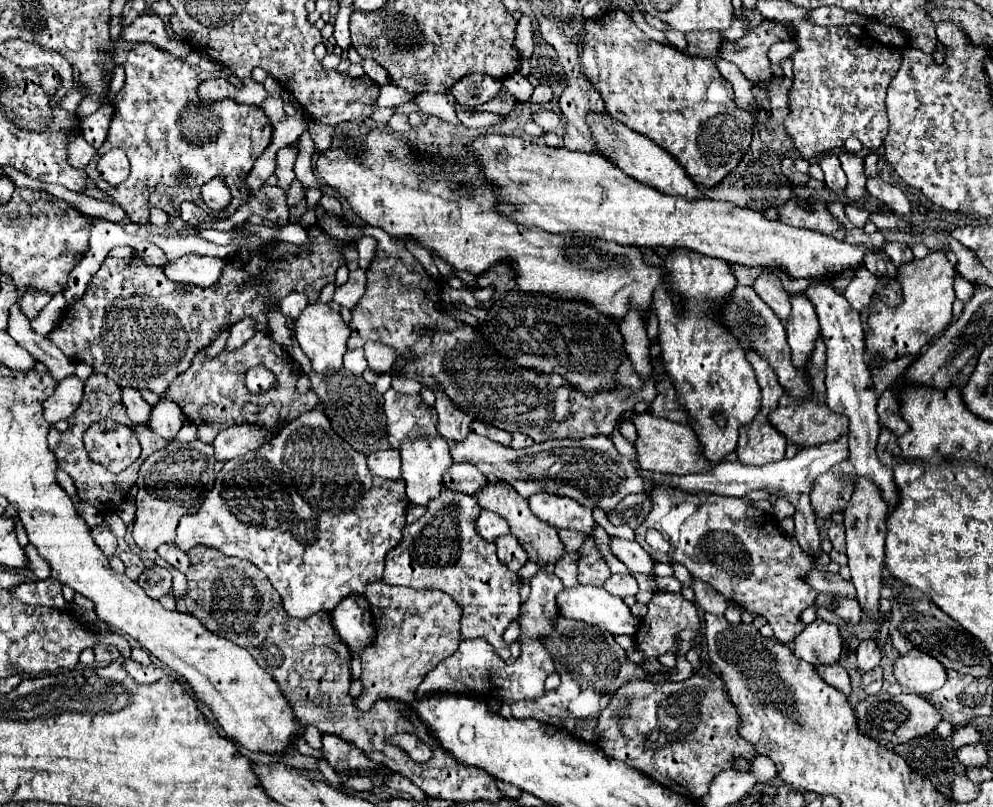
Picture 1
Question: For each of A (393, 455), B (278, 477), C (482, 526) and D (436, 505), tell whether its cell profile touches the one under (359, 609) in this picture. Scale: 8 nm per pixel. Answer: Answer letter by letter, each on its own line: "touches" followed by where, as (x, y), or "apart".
A: apart
B: touches (344, 597)
C: apart
D: apart

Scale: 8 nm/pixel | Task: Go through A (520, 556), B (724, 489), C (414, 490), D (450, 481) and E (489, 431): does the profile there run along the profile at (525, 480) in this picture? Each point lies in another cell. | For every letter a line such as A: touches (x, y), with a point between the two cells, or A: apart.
A: apart
B: touches (645, 478)
C: touches (449, 450)
D: touches (473, 465)
E: touches (490, 439)

